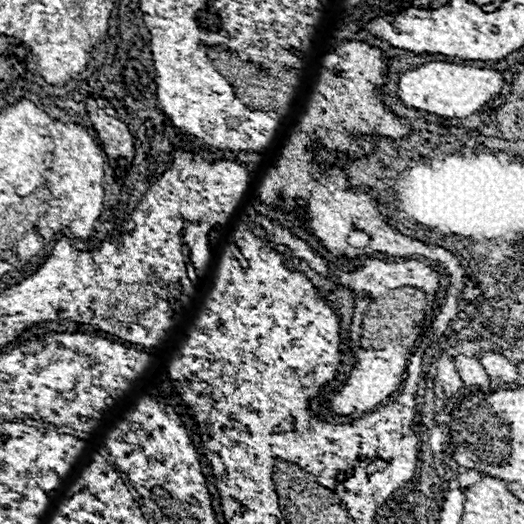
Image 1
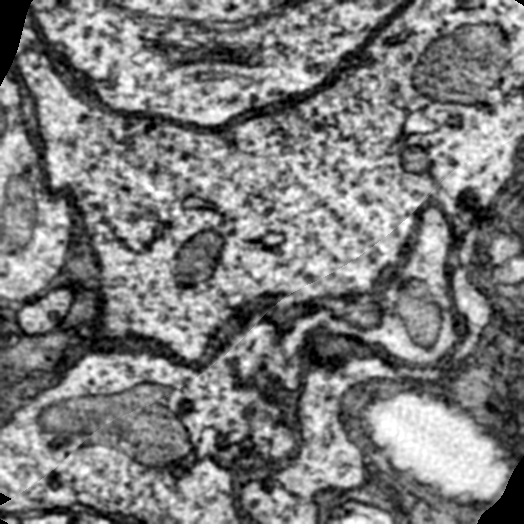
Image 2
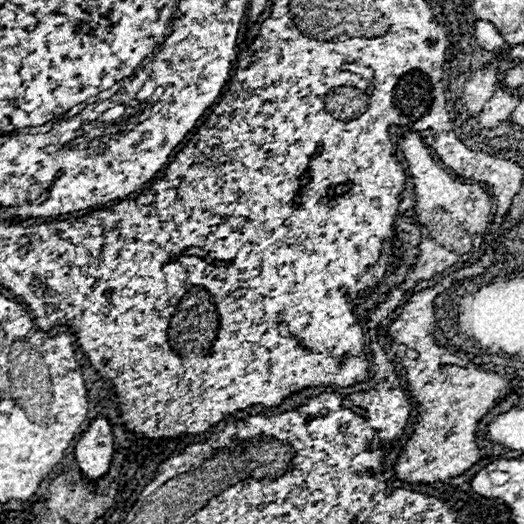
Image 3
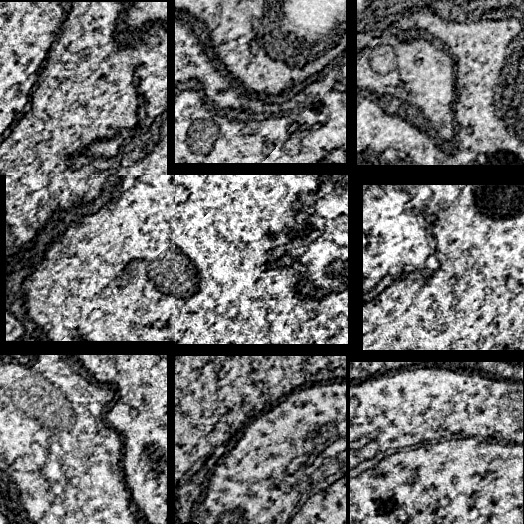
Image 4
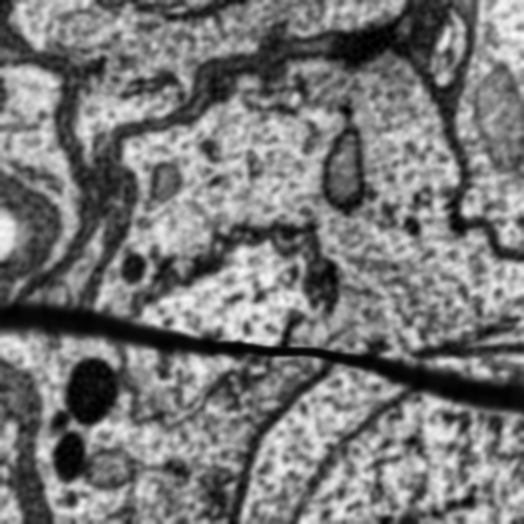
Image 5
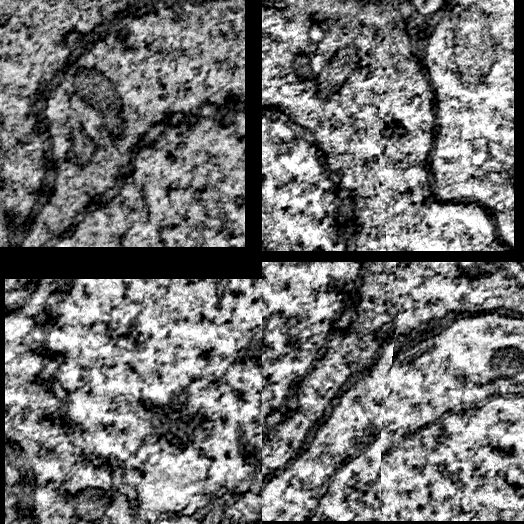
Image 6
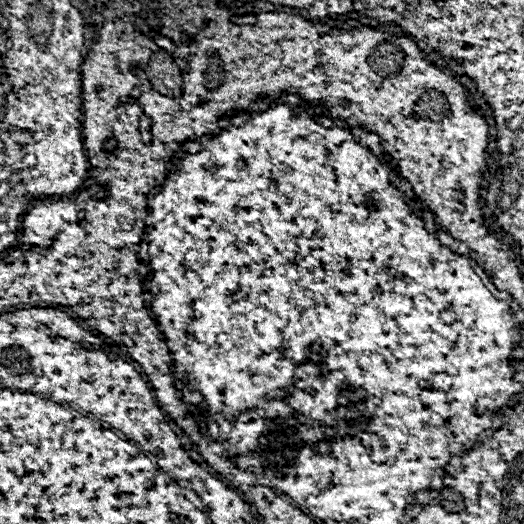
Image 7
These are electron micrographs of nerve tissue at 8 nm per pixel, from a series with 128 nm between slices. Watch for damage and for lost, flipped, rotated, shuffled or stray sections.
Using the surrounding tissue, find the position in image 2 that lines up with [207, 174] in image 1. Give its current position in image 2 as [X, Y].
[163, 304]

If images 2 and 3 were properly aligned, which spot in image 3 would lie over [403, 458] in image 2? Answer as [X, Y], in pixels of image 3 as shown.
[489, 346]

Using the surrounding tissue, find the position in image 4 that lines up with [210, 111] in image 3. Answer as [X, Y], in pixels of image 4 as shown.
[386, 374]

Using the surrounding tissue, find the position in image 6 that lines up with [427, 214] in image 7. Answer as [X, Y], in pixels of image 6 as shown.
[79, 187]

